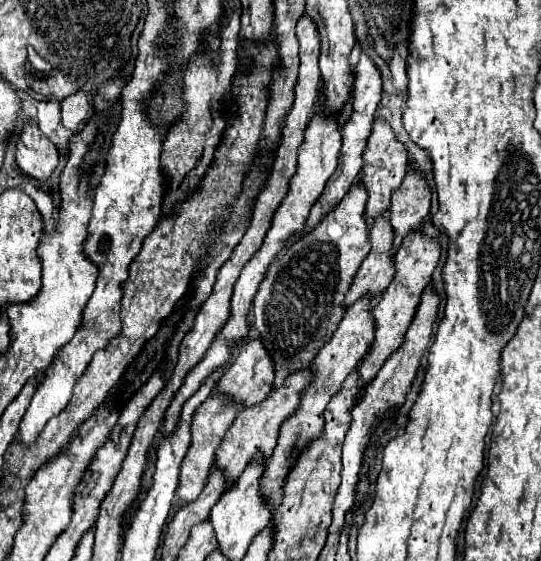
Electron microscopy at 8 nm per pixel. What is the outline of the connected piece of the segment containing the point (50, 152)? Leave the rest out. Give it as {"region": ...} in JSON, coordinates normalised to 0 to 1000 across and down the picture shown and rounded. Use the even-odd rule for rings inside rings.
{"region":[[[50,219],[31,251],[31,294],[57,319],[87,323],[109,291],[105,262],[72,234],[68,219]]]}

